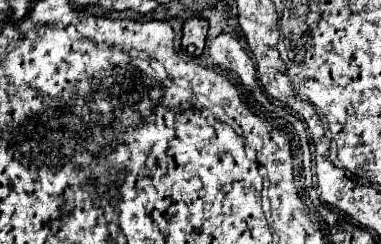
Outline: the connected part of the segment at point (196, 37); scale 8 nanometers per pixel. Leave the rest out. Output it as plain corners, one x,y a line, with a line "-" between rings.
193,17
187,19
183,25
183,39
181,39
181,49
189,55
201,55
205,47
205,37
207,37
209,23
205,19

